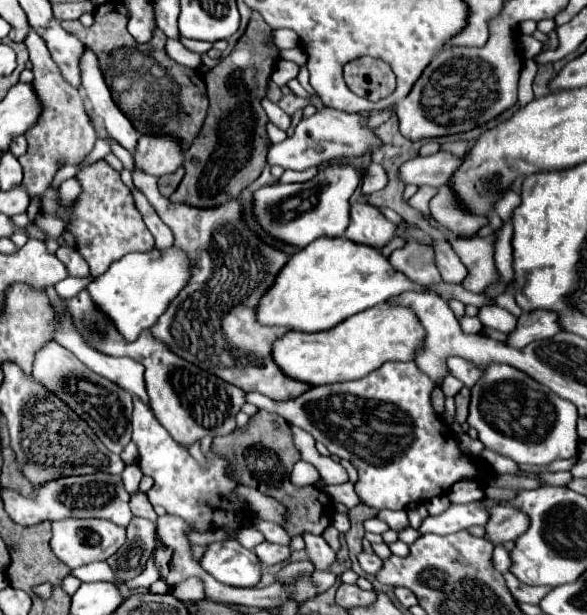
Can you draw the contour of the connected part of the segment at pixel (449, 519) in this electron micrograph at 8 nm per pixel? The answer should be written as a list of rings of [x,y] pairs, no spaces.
[[[480,500],[470,504],[452,504],[444,514],[428,516],[420,526],[420,534],[426,534],[426,532],[452,534],[474,524],[486,526],[488,520],[490,520],[490,512],[486,504]]]

